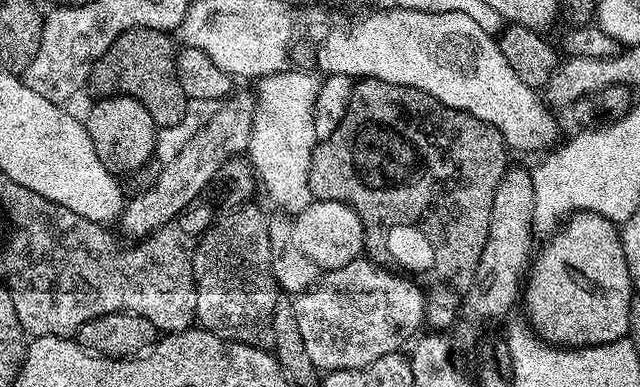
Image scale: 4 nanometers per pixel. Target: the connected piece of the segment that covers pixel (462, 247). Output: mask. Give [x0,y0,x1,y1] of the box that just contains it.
[308,78,510,331]

